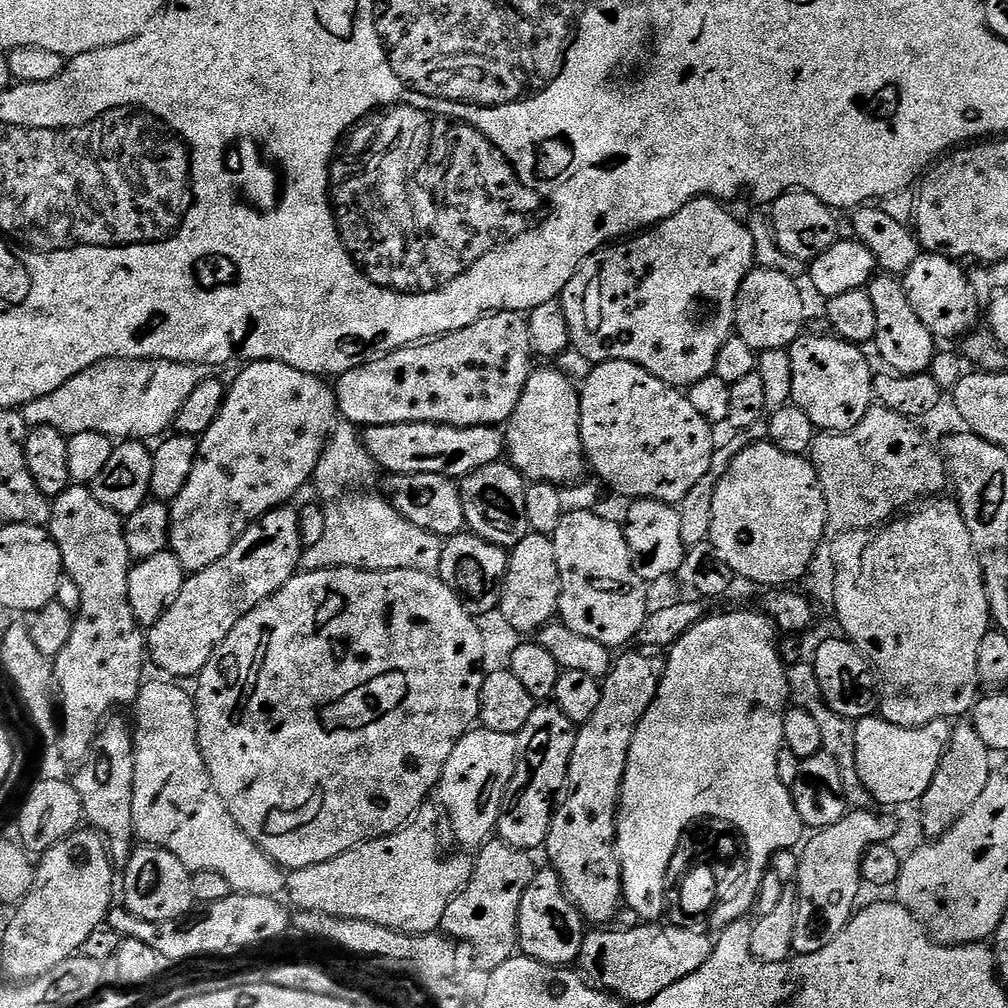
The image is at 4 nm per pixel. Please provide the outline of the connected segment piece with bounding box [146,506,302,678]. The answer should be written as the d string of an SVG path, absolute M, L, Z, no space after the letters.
M295 507L275 508L254 521L214 566L206 566L206 570L191 573L185 579L182 590L172 599L162 618L147 629L146 652L151 663L153 660L168 678L199 677L214 650L226 642L226 634L254 606L273 596L290 577L297 575L301 555L300 513Z

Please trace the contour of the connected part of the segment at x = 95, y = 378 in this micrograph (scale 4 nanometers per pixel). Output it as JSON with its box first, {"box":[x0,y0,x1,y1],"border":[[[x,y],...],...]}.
{"box":[22,360,205,442],"border":[[[104,360],[72,376],[70,382],[58,386],[54,394],[24,405],[22,415],[29,429],[54,426],[54,430],[66,437],[101,432],[116,442],[152,442],[175,425],[178,410],[182,410],[186,398],[190,398],[190,393],[205,376],[201,365],[173,360]]]}

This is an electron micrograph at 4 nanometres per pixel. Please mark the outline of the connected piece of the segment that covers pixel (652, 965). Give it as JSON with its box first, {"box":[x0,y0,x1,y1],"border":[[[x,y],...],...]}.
{"box":[578,922,714,1006],"border":[[[640,922],[637,923],[637,928],[628,928],[625,932],[608,932],[612,930],[589,931],[582,942],[582,950],[580,951],[580,958],[578,961],[579,971],[583,973],[591,983],[595,984],[597,988],[602,988],[606,992],[611,992],[612,995],[617,996],[617,998],[627,1002],[629,1005],[640,1004],[640,1006],[647,1006],[651,1000],[658,998],[658,994],[662,994],[662,990],[666,990],[666,986],[674,986],[674,982],[678,982],[682,978],[694,974],[694,970],[698,970],[698,966],[702,966],[707,962],[712,953],[712,946],[714,943],[713,937],[708,937],[704,932],[695,932],[692,928],[675,928],[672,924],[664,923],[665,922]]]}

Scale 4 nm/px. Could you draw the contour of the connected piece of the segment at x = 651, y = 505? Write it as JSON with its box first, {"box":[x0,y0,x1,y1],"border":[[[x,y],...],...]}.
{"box":[622,499,686,582],"border":[[[633,499],[628,517],[622,520],[626,546],[630,550],[630,562],[634,574],[646,582],[664,580],[684,567],[686,545],[682,542],[682,518],[679,507],[664,504],[660,500]]]}

